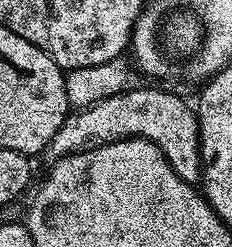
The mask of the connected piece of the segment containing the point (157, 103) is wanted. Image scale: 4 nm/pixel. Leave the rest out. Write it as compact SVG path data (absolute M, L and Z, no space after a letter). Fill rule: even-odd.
M137 85L130 91L116 93L115 96L101 100L91 107L82 110L75 110L66 116L64 125L52 137L52 141L46 146L44 152L47 160L63 159L66 155L72 155L75 151L84 151L88 147L99 143L114 143L117 139L147 139L156 144L164 153L164 157L172 165L172 169L186 183L197 184L200 179L200 172L204 166L202 153L198 150L198 117L193 106L190 107L178 95L165 91L162 85Z

